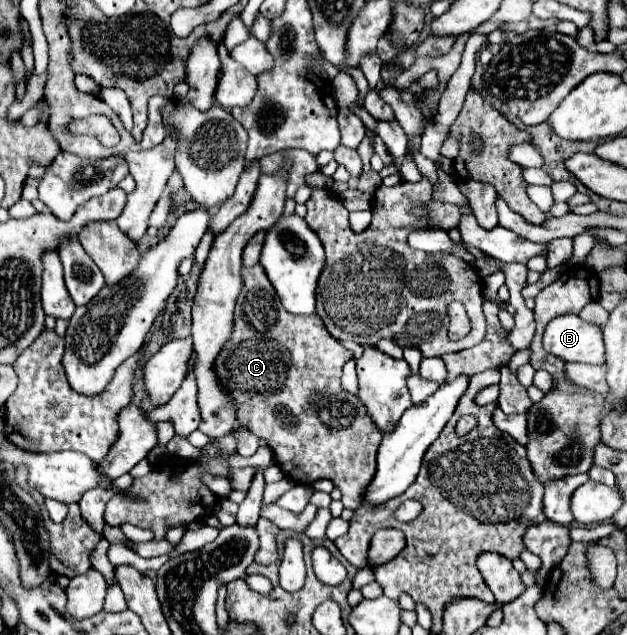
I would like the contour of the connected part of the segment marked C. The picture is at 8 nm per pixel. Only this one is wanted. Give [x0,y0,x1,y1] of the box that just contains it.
[214,265,382,510]

